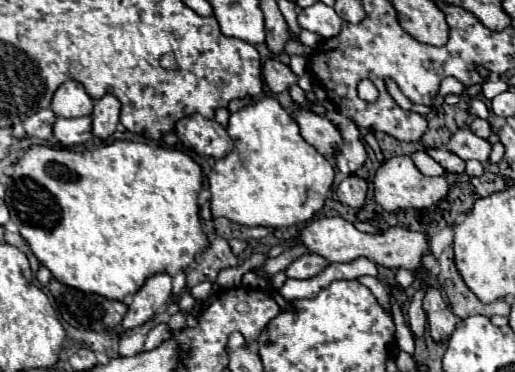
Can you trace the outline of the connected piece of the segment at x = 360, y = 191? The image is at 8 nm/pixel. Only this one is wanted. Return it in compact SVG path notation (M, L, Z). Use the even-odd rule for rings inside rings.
M348 175L336 189L336 195L338 199L344 203L344 205L350 205L354 209L362 207L364 205L364 197L366 197L366 181L358 175Z

